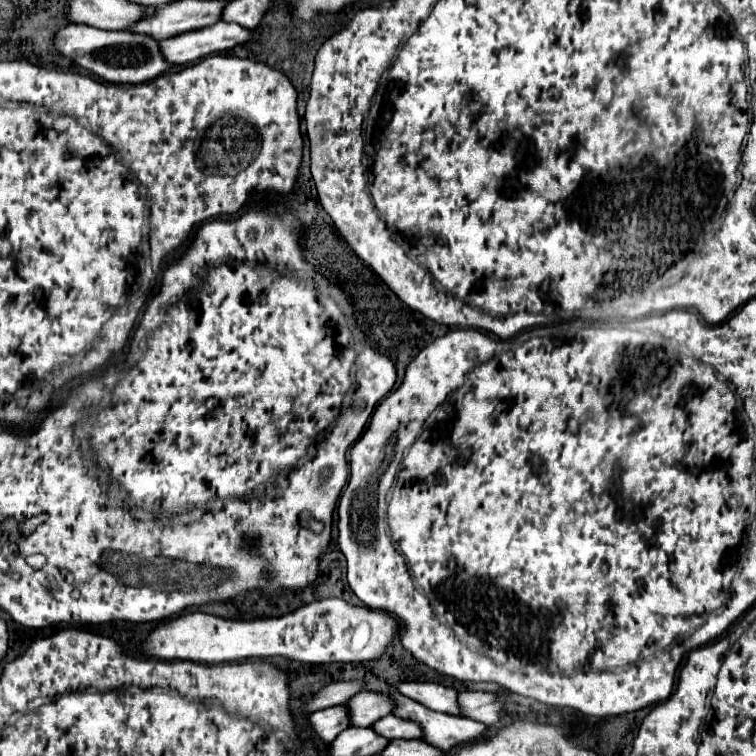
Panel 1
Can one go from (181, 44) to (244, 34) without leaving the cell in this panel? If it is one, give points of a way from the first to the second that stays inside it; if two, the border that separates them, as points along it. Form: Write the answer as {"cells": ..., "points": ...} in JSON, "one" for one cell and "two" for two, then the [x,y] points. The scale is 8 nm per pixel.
{"cells":"one","points":[[218,33]]}

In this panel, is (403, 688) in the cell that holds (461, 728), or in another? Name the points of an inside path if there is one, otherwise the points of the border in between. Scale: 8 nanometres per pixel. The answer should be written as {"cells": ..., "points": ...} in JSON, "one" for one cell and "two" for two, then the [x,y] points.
{"cells":"two","points":[[397,690],[401,695],[413,699],[413,701],[421,703],[421,705],[433,711],[460,716]]}

